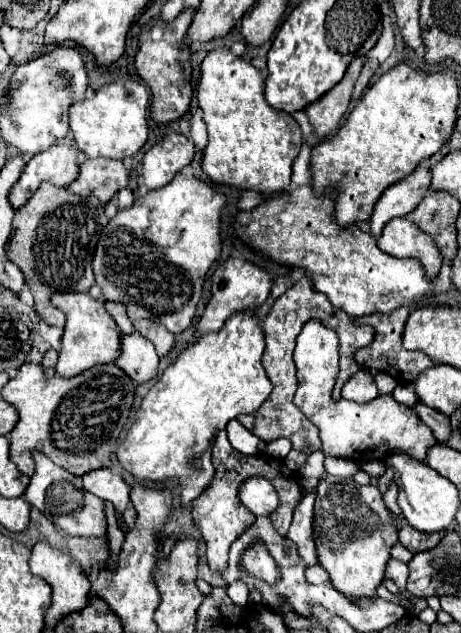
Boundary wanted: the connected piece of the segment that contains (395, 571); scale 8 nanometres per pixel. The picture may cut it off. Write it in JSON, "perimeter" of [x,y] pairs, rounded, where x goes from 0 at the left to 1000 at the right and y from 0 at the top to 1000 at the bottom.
{"perimeter":[[[848,882],[844,891],[839,891],[839,907],[835,907],[835,913],[852,916],[852,919],[870,929],[870,935],[883,938],[883,932],[879,932],[879,919],[883,919],[883,913],[887,913],[887,897],[883,897],[874,888]]]}

